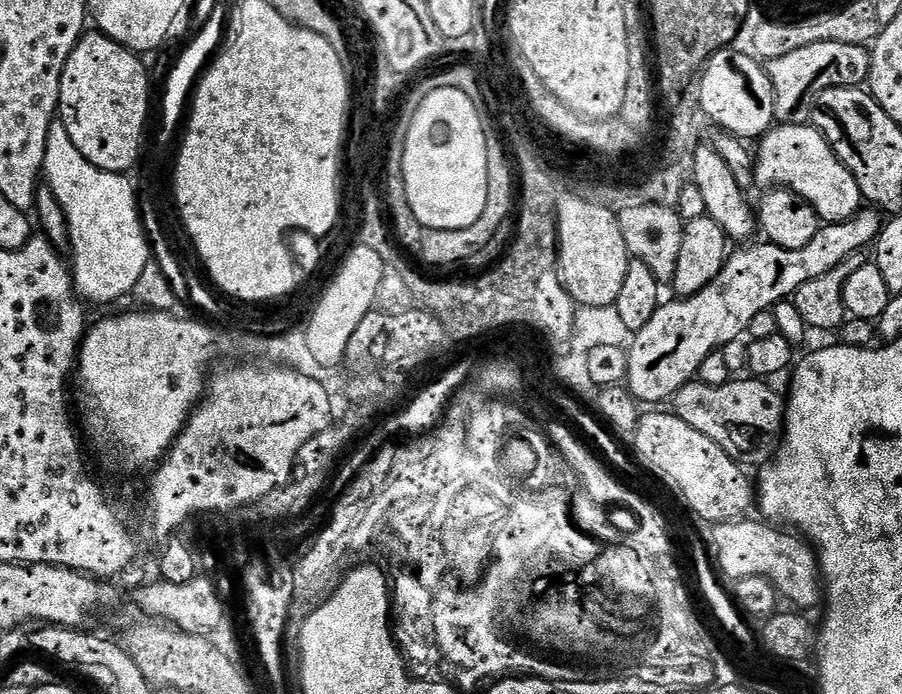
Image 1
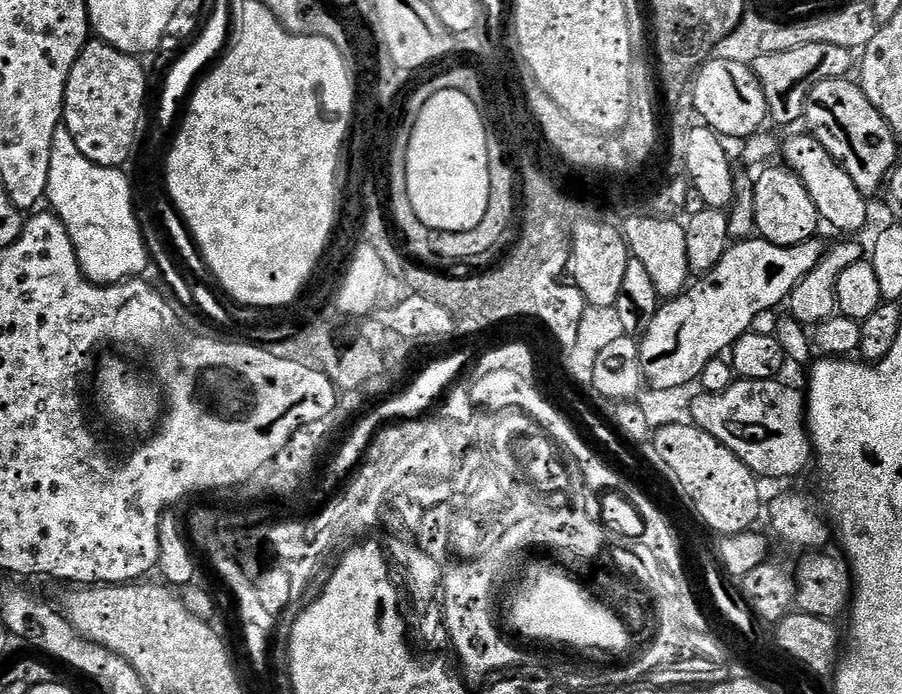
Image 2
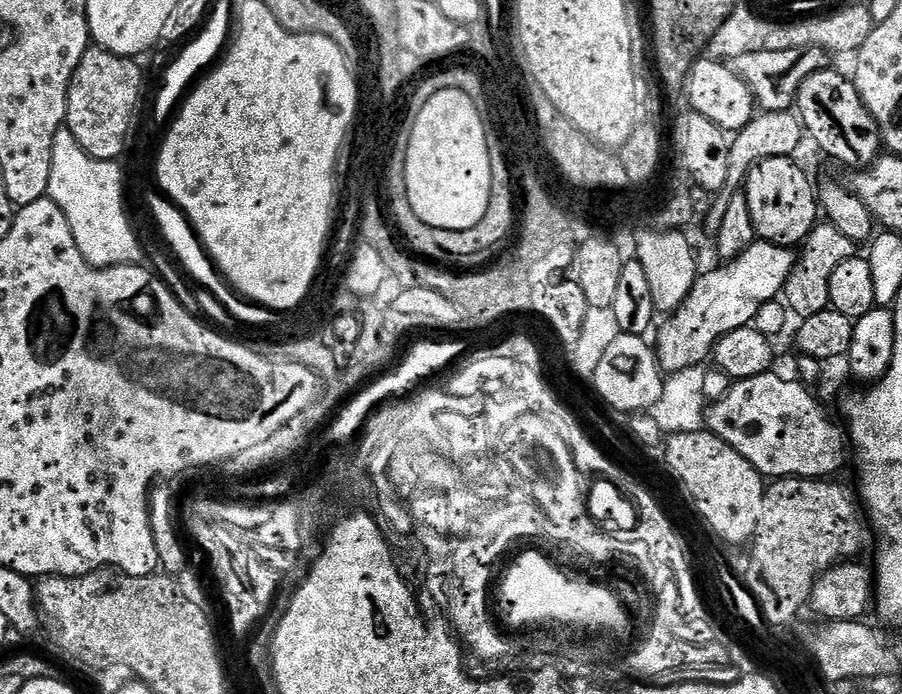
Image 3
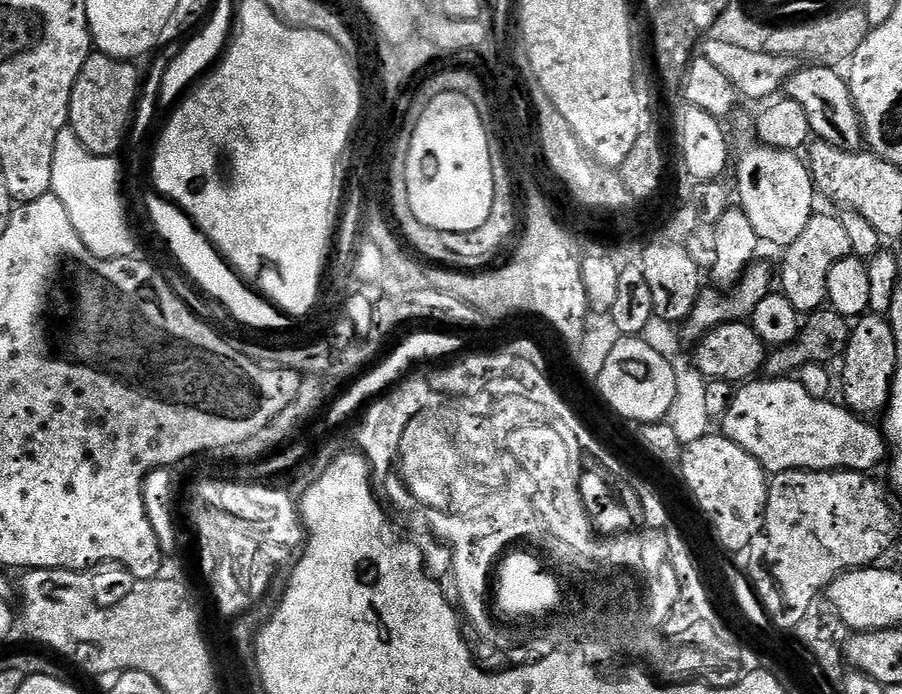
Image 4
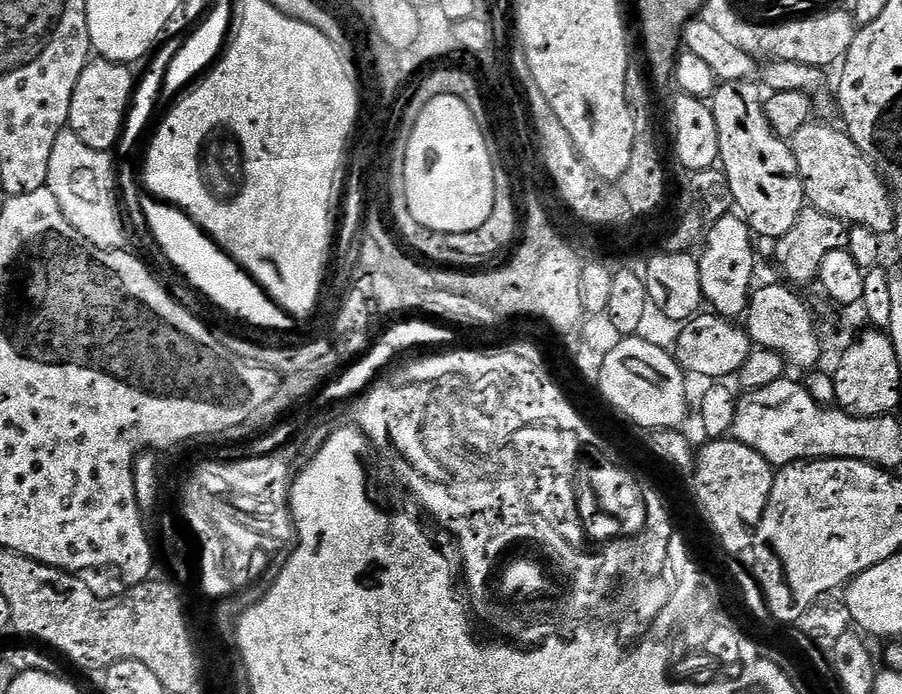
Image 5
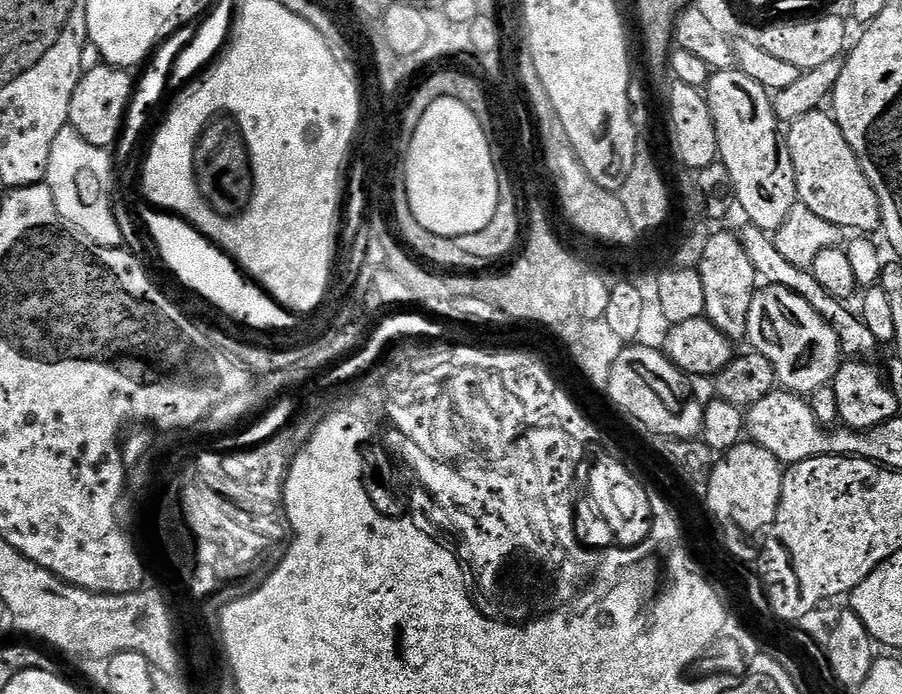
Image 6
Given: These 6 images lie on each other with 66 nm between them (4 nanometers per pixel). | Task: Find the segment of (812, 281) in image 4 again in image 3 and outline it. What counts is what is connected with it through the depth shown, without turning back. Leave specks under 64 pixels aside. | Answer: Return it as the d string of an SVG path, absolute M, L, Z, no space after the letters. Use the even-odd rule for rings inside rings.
M827 222L817 223L812 233L805 239L798 252L798 259L790 278L786 282L782 293L783 303L793 317L798 316L801 321L814 314L820 314L830 308L830 278L834 270L842 266L849 258L858 255L857 241L846 238L838 226Z

